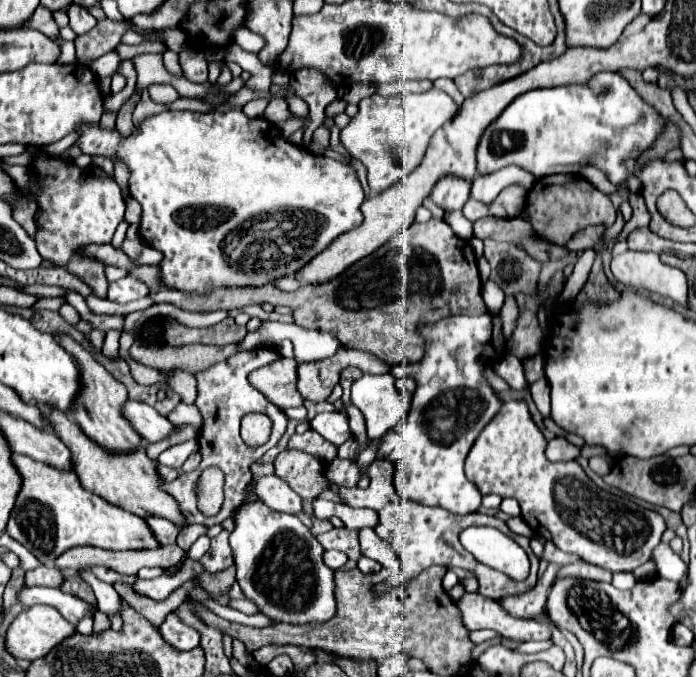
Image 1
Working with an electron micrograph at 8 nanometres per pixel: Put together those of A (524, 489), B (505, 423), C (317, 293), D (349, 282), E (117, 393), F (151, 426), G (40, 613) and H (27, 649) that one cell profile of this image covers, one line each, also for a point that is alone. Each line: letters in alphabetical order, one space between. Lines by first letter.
A B
C D
E
F
G H

